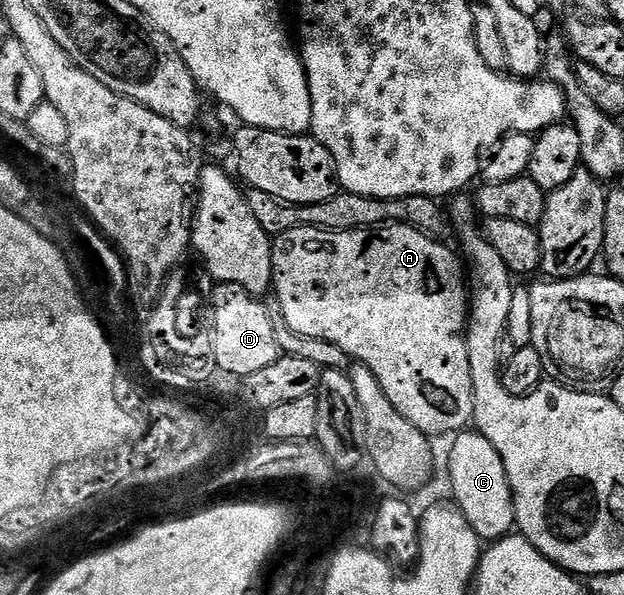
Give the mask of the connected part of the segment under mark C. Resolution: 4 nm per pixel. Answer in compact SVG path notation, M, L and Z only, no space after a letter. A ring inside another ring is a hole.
M464 430L455 437L448 452L448 484L452 487L455 507L470 522L474 534L484 542L495 542L513 531L516 511L512 491L506 478L506 466L484 435Z

